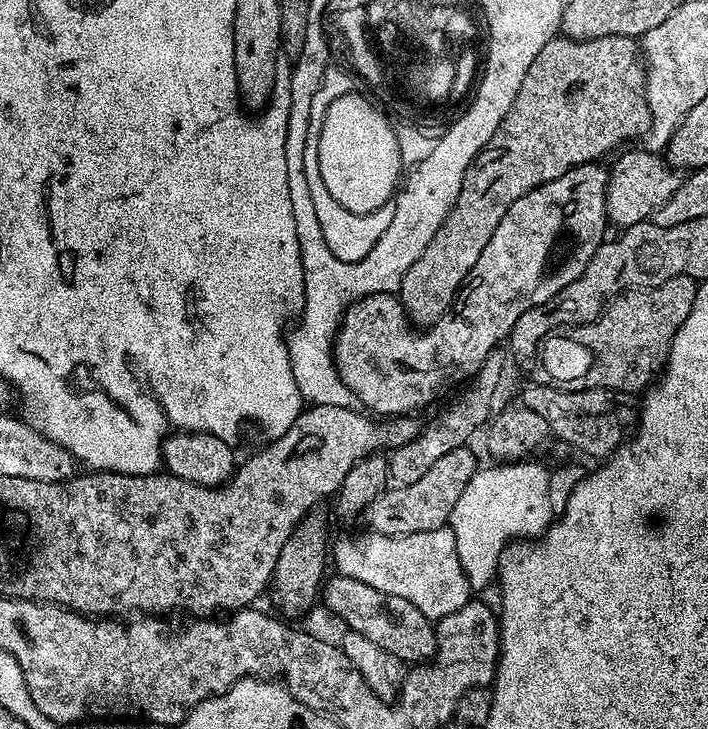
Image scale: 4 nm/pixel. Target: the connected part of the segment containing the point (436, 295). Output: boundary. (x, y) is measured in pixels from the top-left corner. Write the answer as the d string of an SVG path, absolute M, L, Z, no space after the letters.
M607 36L593 40L557 38L546 42L546 46L538 50L538 58L530 62L530 70L526 70L522 86L518 86L518 94L506 118L502 118L498 130L466 170L462 190L454 206L448 209L446 222L442 222L434 238L430 238L426 250L422 250L418 262L414 262L402 278L398 295L408 319L417 326L431 326L452 309L464 281L473 275L478 254L486 250L490 234L498 230L502 214L506 214L506 210L510 210L522 194L530 194L530 190L546 182L554 182L554 178L562 178L562 174L574 166L599 161L604 158L600 156L606 155L611 148L619 149L624 146L619 144L627 140L639 141L647 134L651 124L652 115L646 94L646 65L642 59L641 45L633 37Z

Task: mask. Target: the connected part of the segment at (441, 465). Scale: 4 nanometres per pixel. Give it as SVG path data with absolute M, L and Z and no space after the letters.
M465 446L450 450L450 454L438 458L438 462L434 462L433 468L423 478L418 478L418 482L389 487L381 496L374 498L366 513L366 521L372 527L369 529L382 536L405 536L445 527L451 518L454 504L478 469L476 456L470 449Z

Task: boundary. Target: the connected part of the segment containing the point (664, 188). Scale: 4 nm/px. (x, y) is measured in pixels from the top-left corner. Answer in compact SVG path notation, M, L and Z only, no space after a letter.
M636 146L633 152L621 151L613 164L610 164L608 173L608 189L606 190L606 210L608 219L613 225L617 224L617 229L623 230L643 224L678 190L682 179L681 173L668 163L663 155L645 150Z

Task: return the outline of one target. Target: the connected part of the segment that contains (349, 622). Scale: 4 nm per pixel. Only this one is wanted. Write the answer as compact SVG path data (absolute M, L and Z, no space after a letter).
M340 573L331 576L322 588L322 604L324 600L325 606L346 624L344 626L349 631L365 635L408 666L422 664L435 657L435 625L418 610L418 606L398 595L385 594L358 579Z

